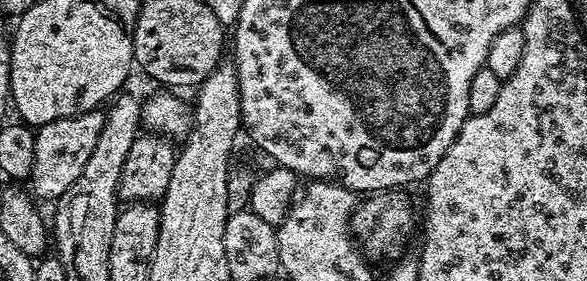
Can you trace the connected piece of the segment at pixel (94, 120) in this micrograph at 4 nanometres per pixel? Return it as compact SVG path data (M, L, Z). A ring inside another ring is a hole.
M96 109L83 115L75 115L73 118L58 119L34 132L35 152L29 191L36 200L59 200L77 181L77 177L81 177L81 169L85 169L89 162L89 156L97 146L97 137L101 137L101 129L106 120L106 114Z

